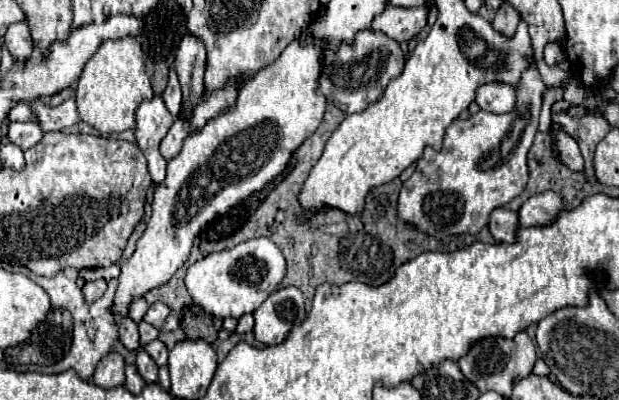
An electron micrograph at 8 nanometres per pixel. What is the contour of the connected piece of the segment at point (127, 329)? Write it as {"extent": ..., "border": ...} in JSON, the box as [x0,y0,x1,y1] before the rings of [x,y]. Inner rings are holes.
{"extent":[119,316,139,350],"border":[[[127,316],[121,320],[119,324],[119,340],[127,350],[139,350],[139,332],[137,332],[137,324]]]}

